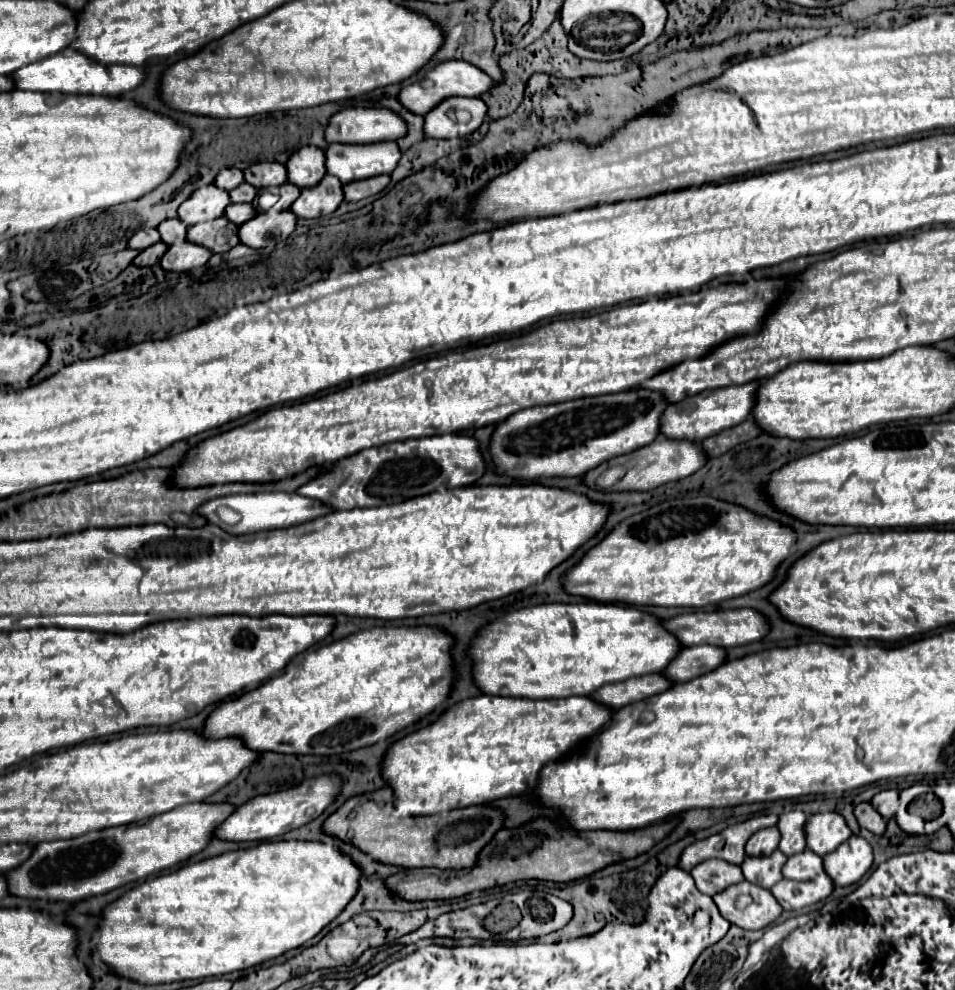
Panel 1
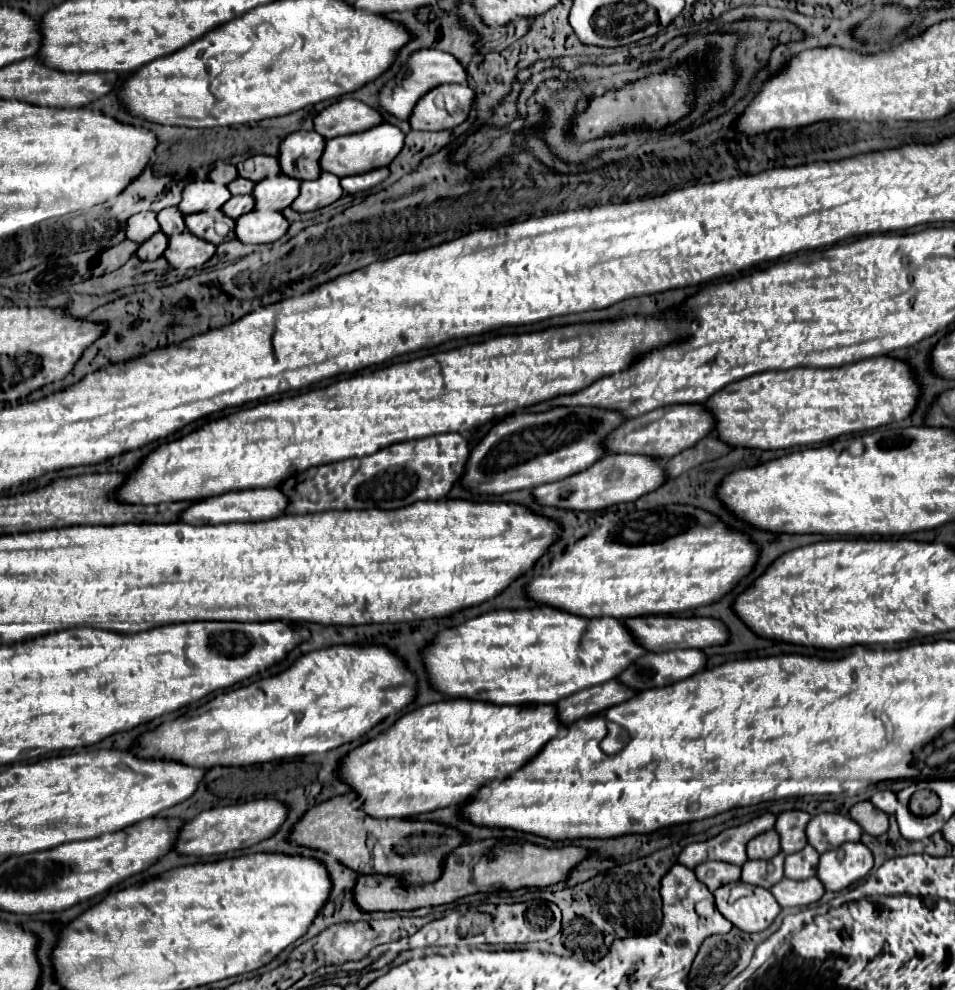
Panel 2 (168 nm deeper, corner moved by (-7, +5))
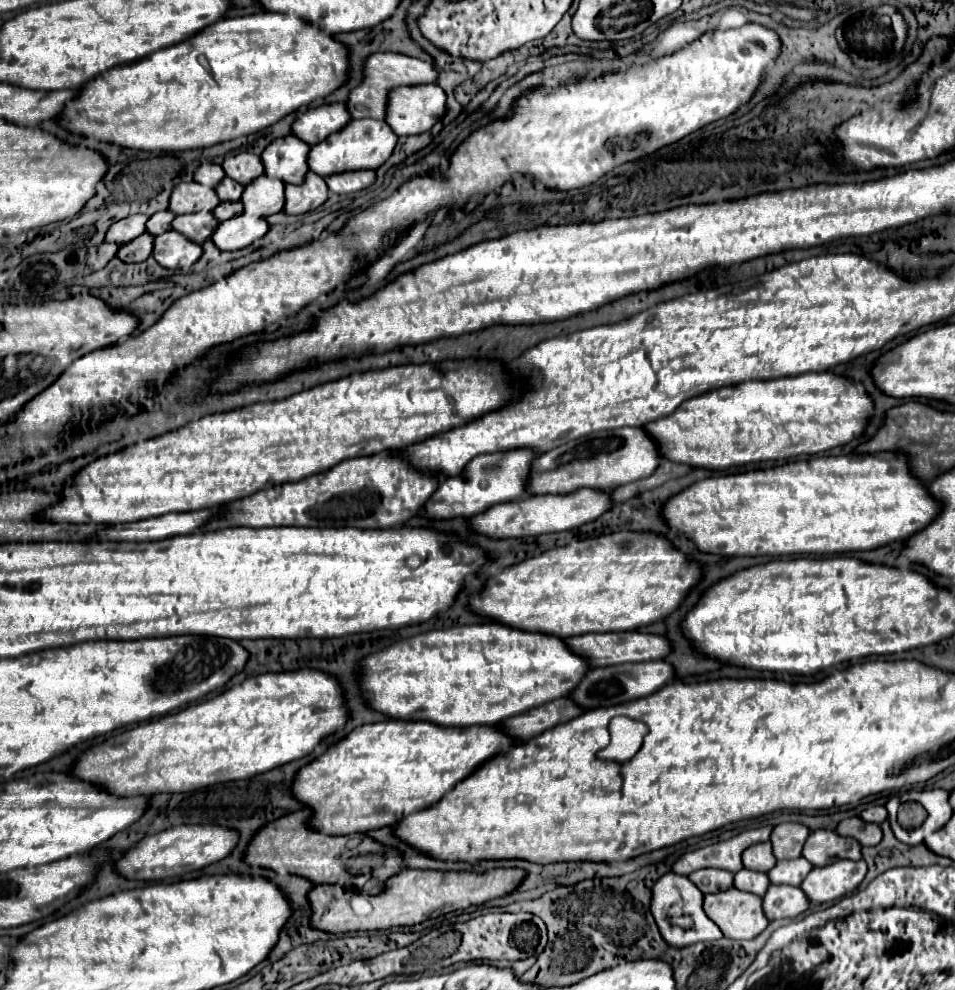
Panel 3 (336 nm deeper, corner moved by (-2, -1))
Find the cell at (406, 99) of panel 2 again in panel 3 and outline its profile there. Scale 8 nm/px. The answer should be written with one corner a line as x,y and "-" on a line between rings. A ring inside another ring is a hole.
375,52
365,60
363,80
359,86
351,90
349,100
347,100
347,110
353,118
383,120
385,108
387,108
387,94
391,88
427,84
427,82
437,82
437,72
433,70
431,62
423,62
423,60
405,56
405,54
395,54
395,52

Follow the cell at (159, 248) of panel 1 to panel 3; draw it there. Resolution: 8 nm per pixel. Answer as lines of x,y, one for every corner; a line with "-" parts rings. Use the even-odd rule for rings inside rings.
149,232
119,246
117,258
123,262
145,262
153,252
153,236

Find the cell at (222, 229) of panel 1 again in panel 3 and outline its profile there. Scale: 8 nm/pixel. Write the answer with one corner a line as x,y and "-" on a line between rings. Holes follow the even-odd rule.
211,212
181,214
173,220
173,228
197,244
205,242
215,232
217,226
219,226
219,222
215,220
215,216

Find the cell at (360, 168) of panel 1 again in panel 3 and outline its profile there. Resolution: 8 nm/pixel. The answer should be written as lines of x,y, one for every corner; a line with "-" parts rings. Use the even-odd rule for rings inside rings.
351,120
339,132
333,132
327,140
311,146
311,152
307,154
307,164
309,170
313,170
319,176
331,176
351,170
377,170
389,160
395,144
397,136
387,124
379,120

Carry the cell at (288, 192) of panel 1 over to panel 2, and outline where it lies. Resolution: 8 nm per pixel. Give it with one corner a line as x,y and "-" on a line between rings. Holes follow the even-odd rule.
278,174
274,178
262,180
254,188
256,208
258,210
284,210
290,206
300,192
300,180
288,178
286,174

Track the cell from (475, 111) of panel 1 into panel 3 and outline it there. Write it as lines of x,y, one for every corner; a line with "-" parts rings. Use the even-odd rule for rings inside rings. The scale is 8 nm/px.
415,84
413,88
395,88
387,100
387,124
397,136
411,136
431,130
435,122
445,116
445,92
439,84

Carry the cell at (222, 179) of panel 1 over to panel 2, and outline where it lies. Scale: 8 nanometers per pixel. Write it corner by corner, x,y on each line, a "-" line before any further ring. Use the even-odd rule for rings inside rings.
224,162
216,164
216,166
212,168
212,172
210,172
210,180
212,180
212,182
218,182
218,184
230,184
236,176
238,176
236,166
224,164

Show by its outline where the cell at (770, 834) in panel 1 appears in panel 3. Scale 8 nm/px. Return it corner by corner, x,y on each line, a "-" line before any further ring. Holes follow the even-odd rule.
761,842
755,844
751,848
747,848
743,852
743,866
749,870
757,870
757,872
769,872
773,866
777,864
773,852
771,852
771,844
769,842

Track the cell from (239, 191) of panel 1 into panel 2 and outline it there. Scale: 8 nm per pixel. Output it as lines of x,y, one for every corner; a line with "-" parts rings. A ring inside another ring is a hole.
238,176
232,184
228,184
228,190
236,196
236,194
252,194
254,190
254,182
252,180
246,180
242,176

